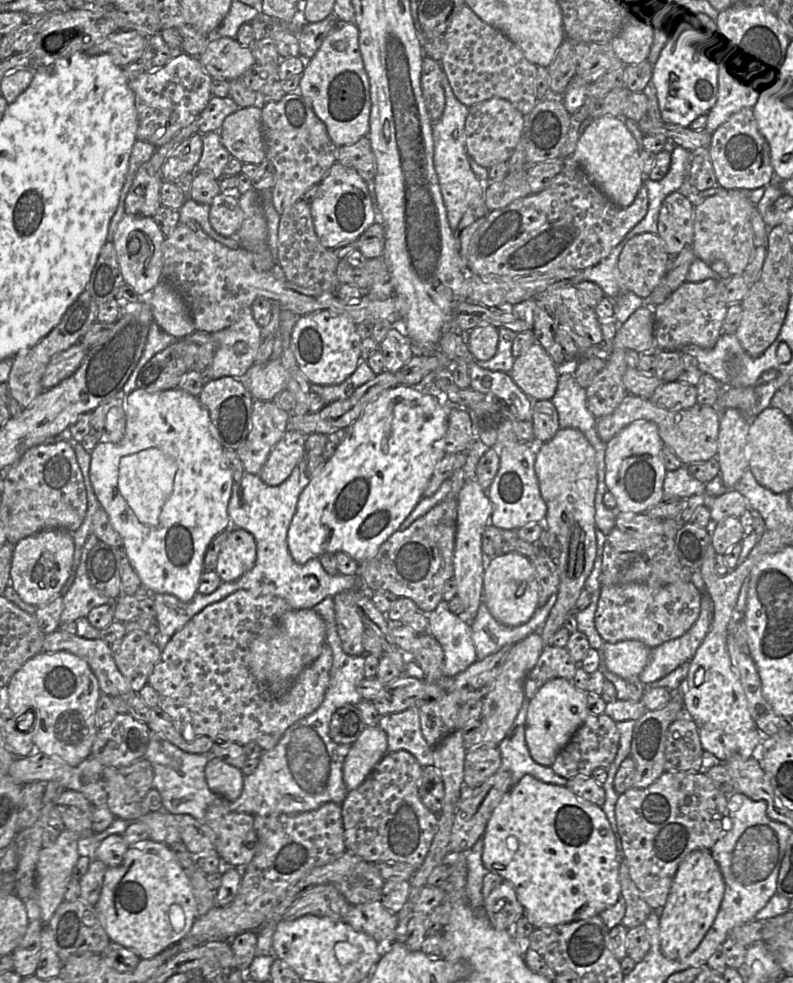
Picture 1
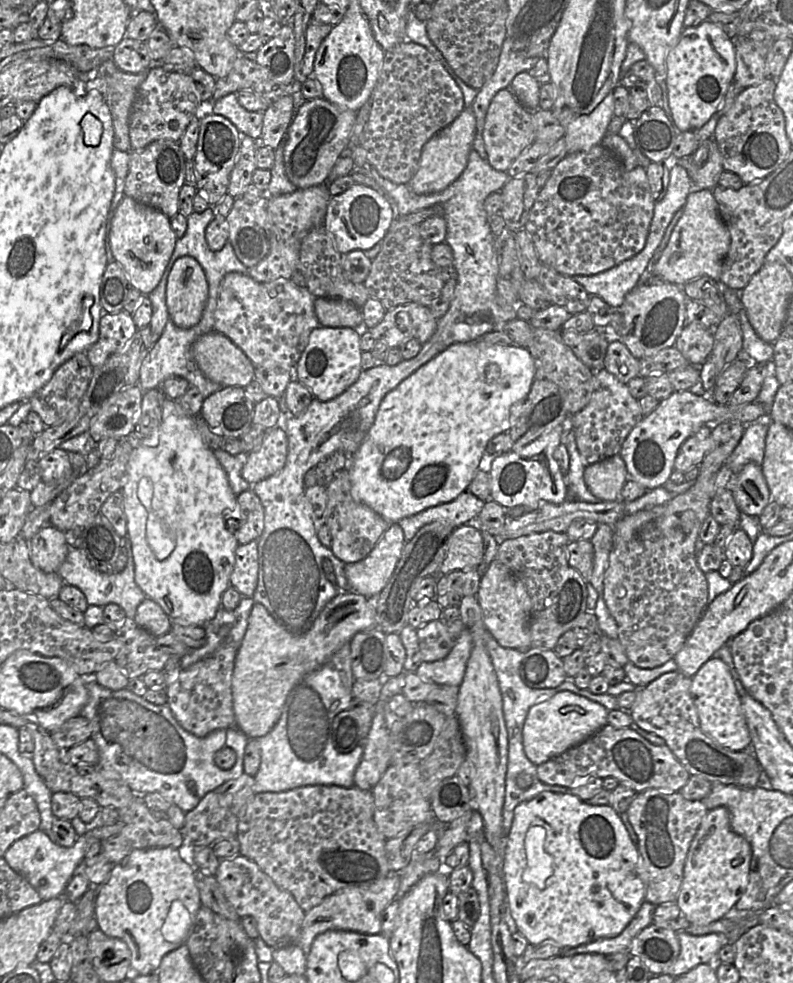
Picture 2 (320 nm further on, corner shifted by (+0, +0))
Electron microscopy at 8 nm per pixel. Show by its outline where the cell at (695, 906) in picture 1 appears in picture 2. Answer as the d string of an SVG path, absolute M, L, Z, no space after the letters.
M725 807L708 810L690 844L682 884L675 900L691 925L705 926L713 923L724 918L735 907L749 882L751 856L750 843L731 828L729 811Z

